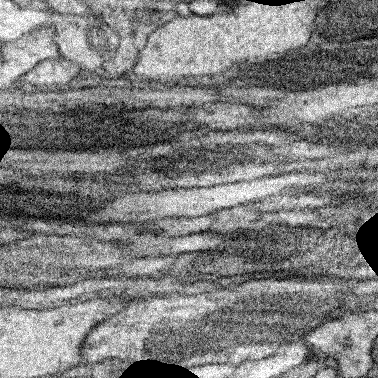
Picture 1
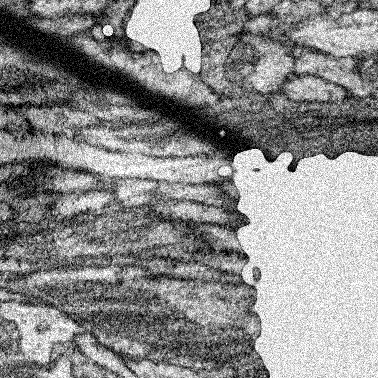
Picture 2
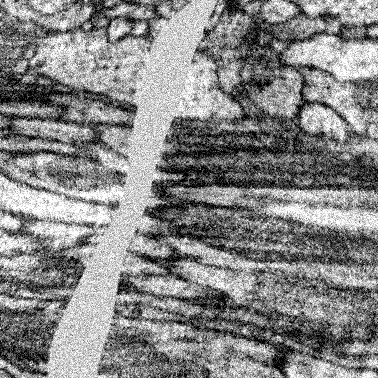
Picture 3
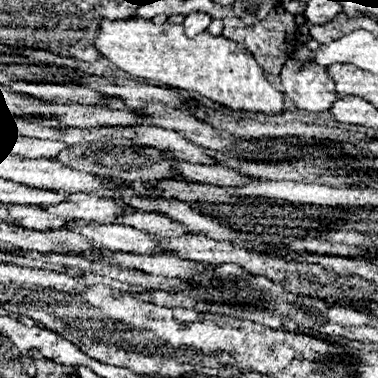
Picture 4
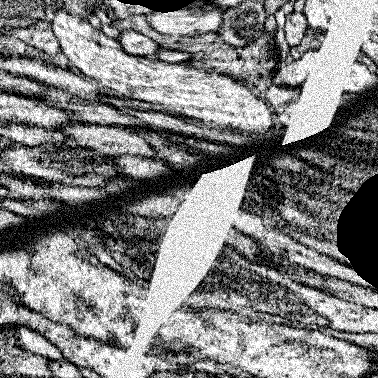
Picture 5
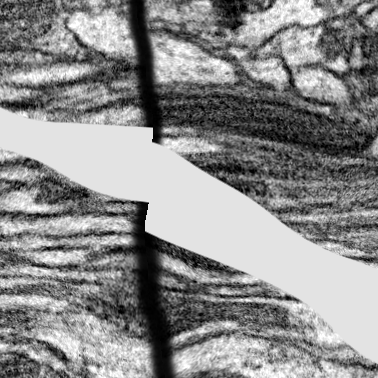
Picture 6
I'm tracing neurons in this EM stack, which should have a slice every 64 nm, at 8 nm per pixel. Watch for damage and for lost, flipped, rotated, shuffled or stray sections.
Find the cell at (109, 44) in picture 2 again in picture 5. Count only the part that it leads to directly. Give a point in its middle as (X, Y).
(149, 80)

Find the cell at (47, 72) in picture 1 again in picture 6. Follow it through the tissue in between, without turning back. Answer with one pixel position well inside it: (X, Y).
(314, 83)

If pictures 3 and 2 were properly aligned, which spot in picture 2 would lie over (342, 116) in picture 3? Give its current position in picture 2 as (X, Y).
(343, 88)

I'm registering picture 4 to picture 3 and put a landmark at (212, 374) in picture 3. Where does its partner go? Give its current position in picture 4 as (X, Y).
(243, 361)

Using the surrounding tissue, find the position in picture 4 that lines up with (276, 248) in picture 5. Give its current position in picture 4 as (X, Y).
(307, 267)

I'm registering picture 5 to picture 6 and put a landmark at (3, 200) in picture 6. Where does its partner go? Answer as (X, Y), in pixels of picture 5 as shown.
(7, 158)

